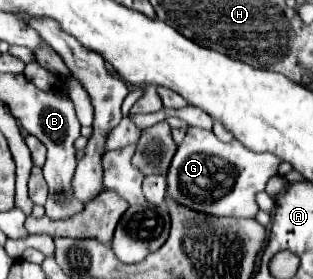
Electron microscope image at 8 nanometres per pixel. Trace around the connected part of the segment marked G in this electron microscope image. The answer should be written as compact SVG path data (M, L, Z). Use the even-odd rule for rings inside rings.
M189 128L173 156L167 174L167 192L173 200L193 210L215 216L253 218L259 210L255 194L265 190L267 180L277 174L279 162L281 160L273 154L257 154L253 150L247 150L239 140L225 144L217 140L209 130Z

